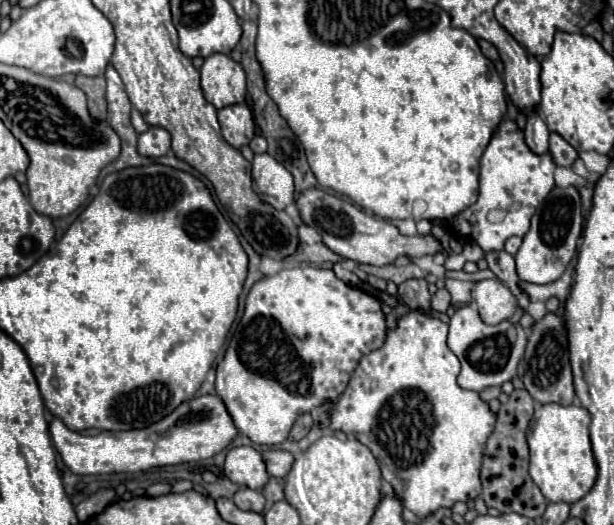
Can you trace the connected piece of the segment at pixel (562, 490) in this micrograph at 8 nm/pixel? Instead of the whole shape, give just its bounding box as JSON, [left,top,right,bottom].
[528,404,598,504]

